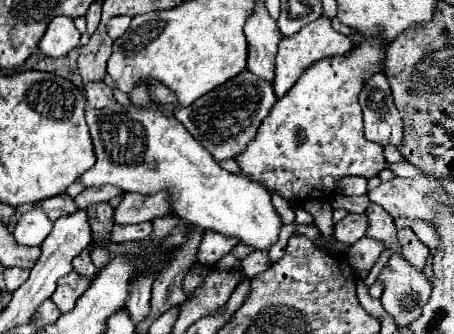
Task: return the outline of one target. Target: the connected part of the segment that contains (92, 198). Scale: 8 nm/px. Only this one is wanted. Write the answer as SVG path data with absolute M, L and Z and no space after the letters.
M103 185L103 187L89 187L85 189L81 195L75 197L75 203L79 205L79 209L87 209L89 205L95 205L95 203L101 203L101 201L109 201L117 195L125 193L123 189L117 189L113 185Z

